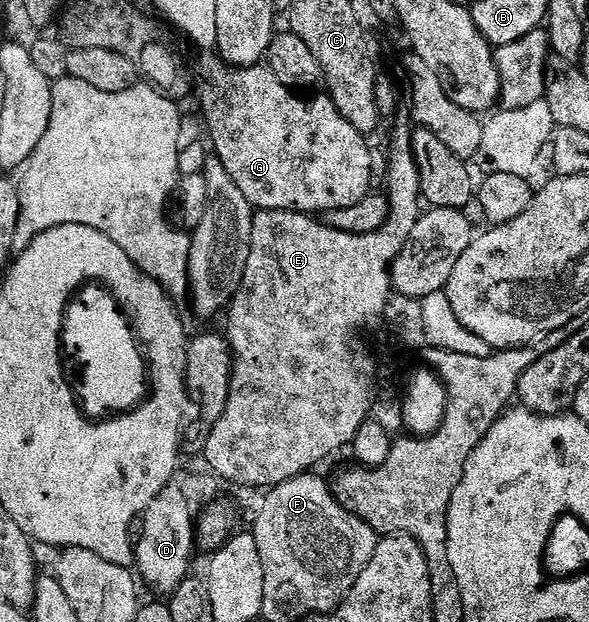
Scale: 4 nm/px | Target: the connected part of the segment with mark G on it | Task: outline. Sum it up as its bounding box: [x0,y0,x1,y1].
[198,54,373,214]

